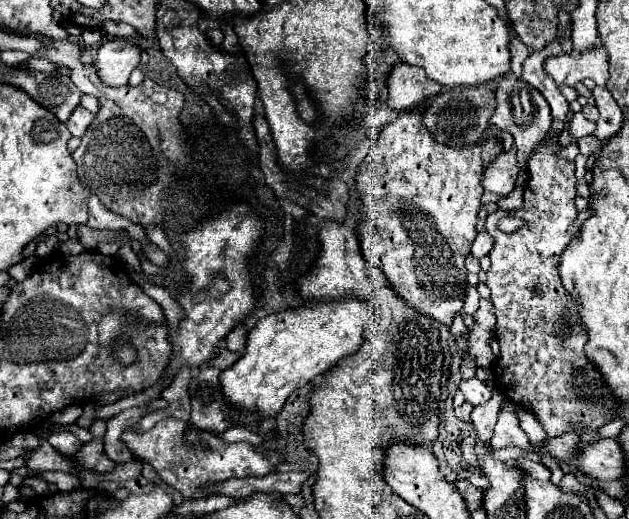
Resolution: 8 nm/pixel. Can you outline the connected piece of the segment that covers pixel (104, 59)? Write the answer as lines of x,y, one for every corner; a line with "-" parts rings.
109,39
99,47
93,67
101,83
109,87
123,87
127,85
131,71
141,63
141,53
143,51
127,39

